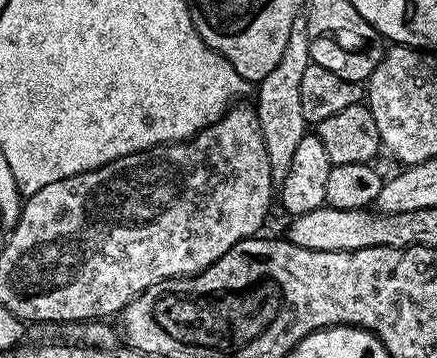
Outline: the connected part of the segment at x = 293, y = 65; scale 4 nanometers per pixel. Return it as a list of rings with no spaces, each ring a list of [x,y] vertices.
[[[306,32],[291,33],[289,43],[285,47],[285,55],[281,55],[281,63],[277,63],[277,67],[273,67],[273,71],[269,71],[269,75],[265,75],[265,79],[258,82],[257,85],[257,89],[259,89],[259,105],[257,104],[259,126],[261,135],[265,139],[265,151],[271,168],[271,179],[275,183],[282,183],[285,175],[289,175],[289,163],[293,163],[293,154],[297,151],[297,143],[301,143],[304,133],[309,129],[307,120],[301,115],[301,75],[305,75],[305,67],[309,64],[312,64],[312,59],[309,55],[309,39]]]

